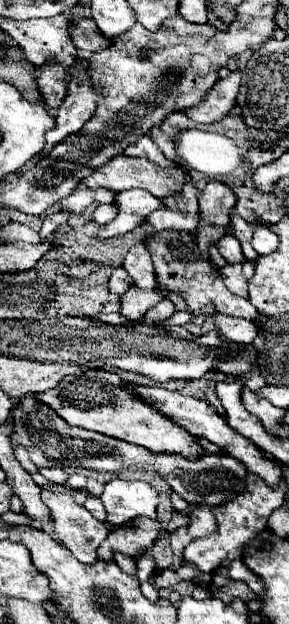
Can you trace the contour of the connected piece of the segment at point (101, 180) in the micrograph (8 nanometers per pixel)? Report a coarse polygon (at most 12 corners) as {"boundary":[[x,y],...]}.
{"boundary":[[113,157],[81,181],[87,189],[177,193],[181,171],[145,157]]}

